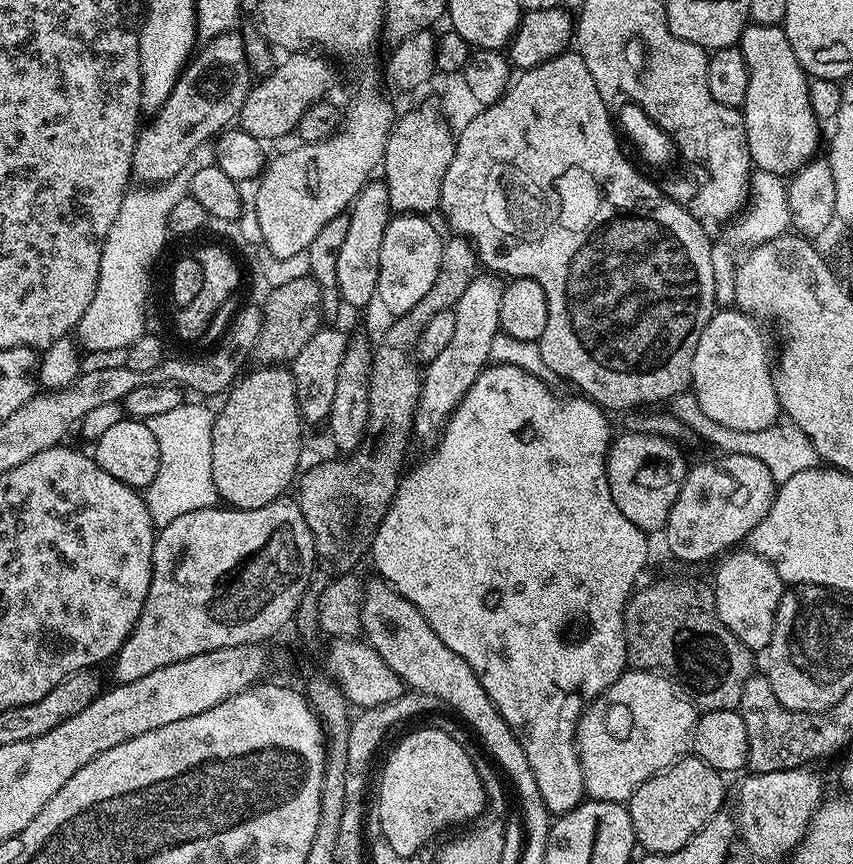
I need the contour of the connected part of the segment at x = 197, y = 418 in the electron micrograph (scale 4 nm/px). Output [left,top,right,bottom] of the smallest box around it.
[143,402,217,526]

